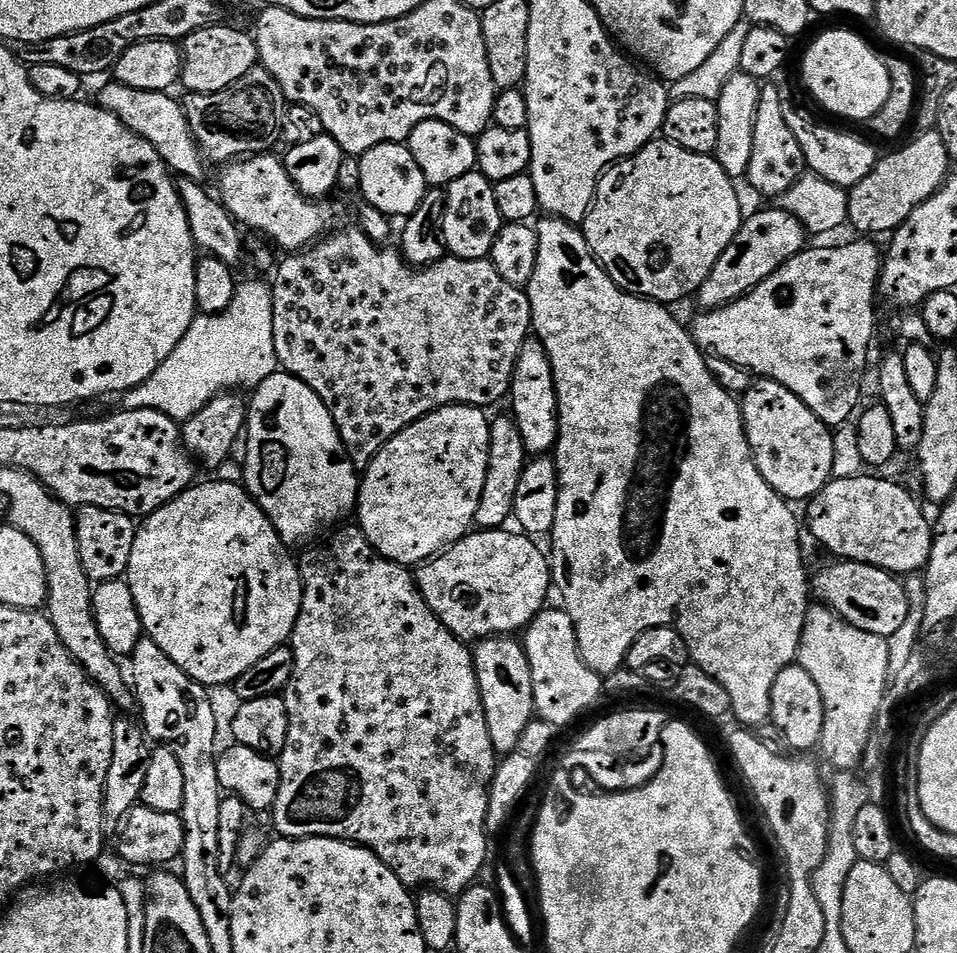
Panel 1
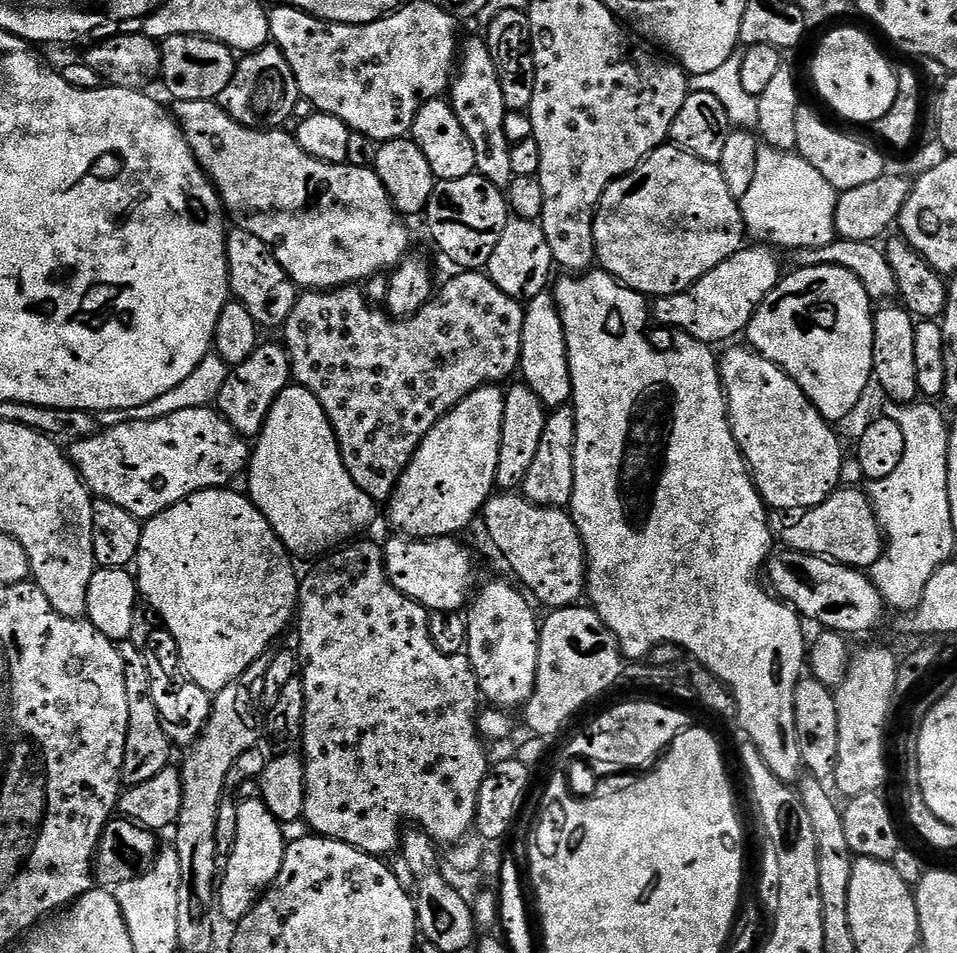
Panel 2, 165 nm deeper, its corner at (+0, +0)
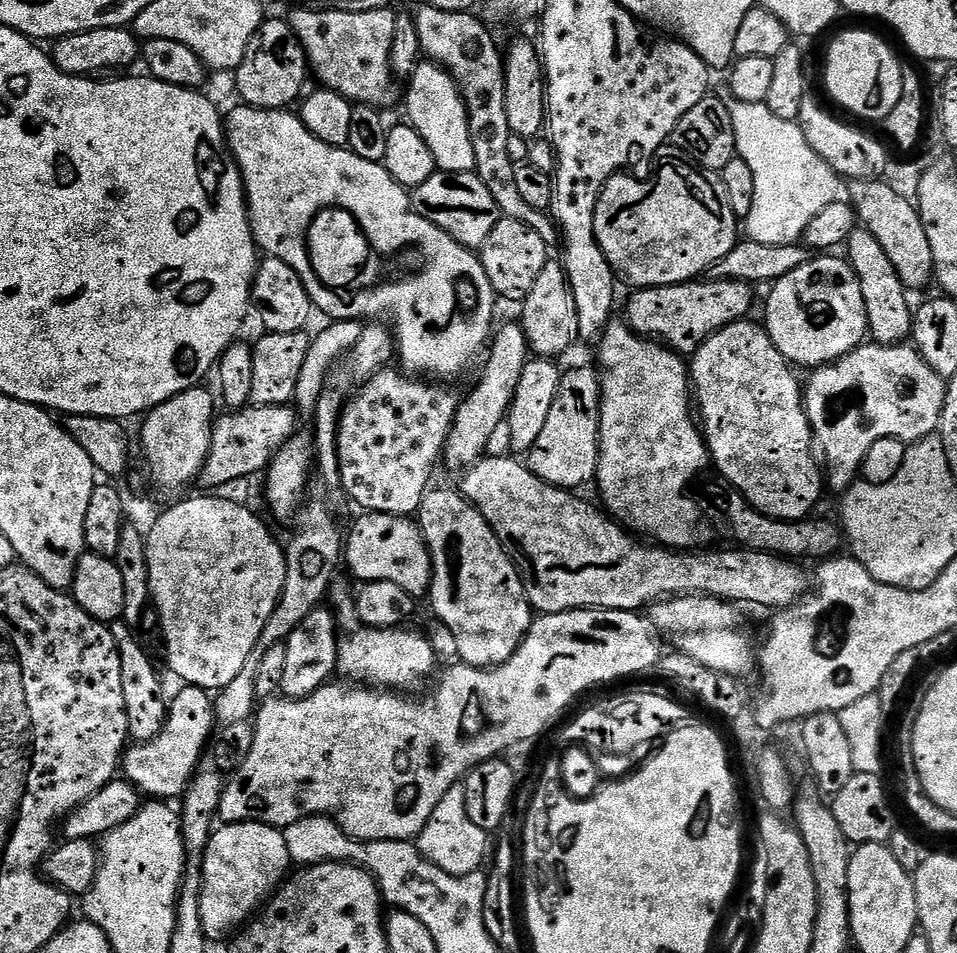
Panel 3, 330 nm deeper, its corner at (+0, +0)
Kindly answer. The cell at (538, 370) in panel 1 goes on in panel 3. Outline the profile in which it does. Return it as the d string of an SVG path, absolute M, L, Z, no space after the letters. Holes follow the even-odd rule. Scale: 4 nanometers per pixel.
M549 259L548 264L542 266L542 274L538 274L538 282L534 282L534 290L530 290L521 308L524 309L520 312L518 323L524 329L533 357L559 358L563 352L571 350L572 343L580 340L578 306L574 302L574 290L559 259Z

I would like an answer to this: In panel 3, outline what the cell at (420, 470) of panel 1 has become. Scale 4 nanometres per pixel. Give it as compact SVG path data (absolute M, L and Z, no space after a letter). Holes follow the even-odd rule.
M519 323L504 324L495 329L486 352L488 365L476 386L476 390L469 394L456 409L456 420L448 435L448 443L444 445L443 459L448 460L452 468L467 470L487 453L487 443L490 436L497 429L498 424L506 420L518 382L521 381L522 372L530 359L528 339L524 329Z

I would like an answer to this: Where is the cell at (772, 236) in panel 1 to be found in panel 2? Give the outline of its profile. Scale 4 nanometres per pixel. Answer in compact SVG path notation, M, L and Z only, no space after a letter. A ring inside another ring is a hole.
M745 246L726 258L726 262L710 270L710 274L702 277L693 288L673 296L659 297L650 308L655 323L690 334L695 340L709 346L732 340L739 332L741 335L766 294L770 294L770 290L774 290L776 283L782 279L780 264L775 256L777 253L768 246L752 247L756 248Z

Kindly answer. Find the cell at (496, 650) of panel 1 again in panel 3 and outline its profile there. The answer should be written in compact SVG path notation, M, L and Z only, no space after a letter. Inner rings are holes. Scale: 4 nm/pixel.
M457 489L452 490L429 490L424 495L424 501L418 513L418 523L420 532L424 535L424 541L428 543L428 553L432 555L432 587L430 589L430 597L432 596L432 612L448 627L450 635L456 639L456 652L463 663L469 664L472 668L497 668L500 664L504 664L520 649L528 631L532 628L534 619L534 609L528 602L528 595L524 592L524 580L520 576L520 571L516 569L516 563L512 561L512 557L508 555L507 550L502 546L500 539L494 534L494 530L486 522L486 518L482 518L482 514L469 502L465 496L460 495Z

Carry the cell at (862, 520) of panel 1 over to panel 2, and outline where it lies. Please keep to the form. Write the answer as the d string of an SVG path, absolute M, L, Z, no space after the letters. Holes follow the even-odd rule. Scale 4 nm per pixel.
M841 486L818 506L801 511L795 517L796 520L784 532L785 549L793 552L805 552L811 556L822 556L825 560L831 560L838 564L844 564L847 568L871 570L874 562L884 555L884 534L880 531L880 523L874 514L872 504L868 500L867 491Z

